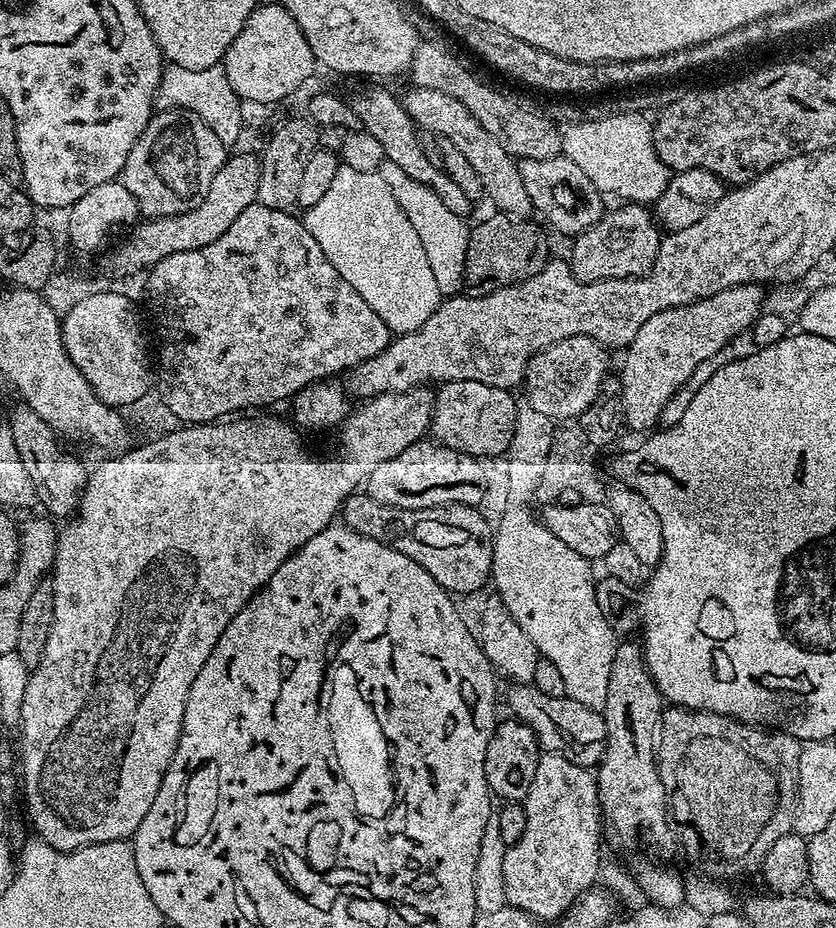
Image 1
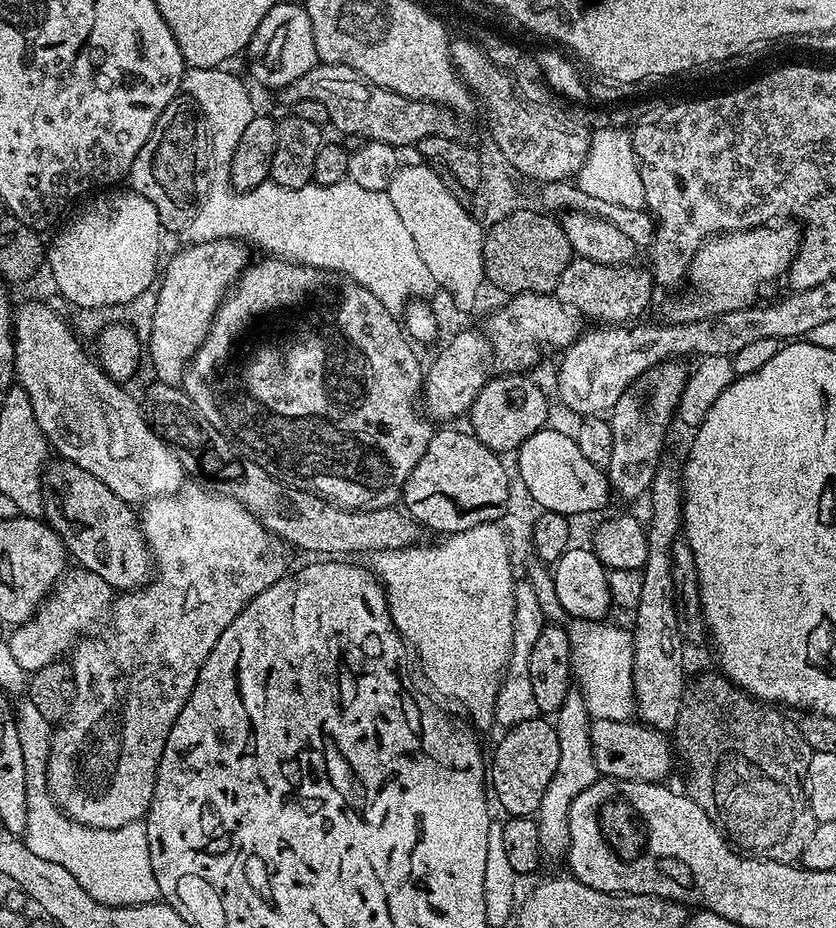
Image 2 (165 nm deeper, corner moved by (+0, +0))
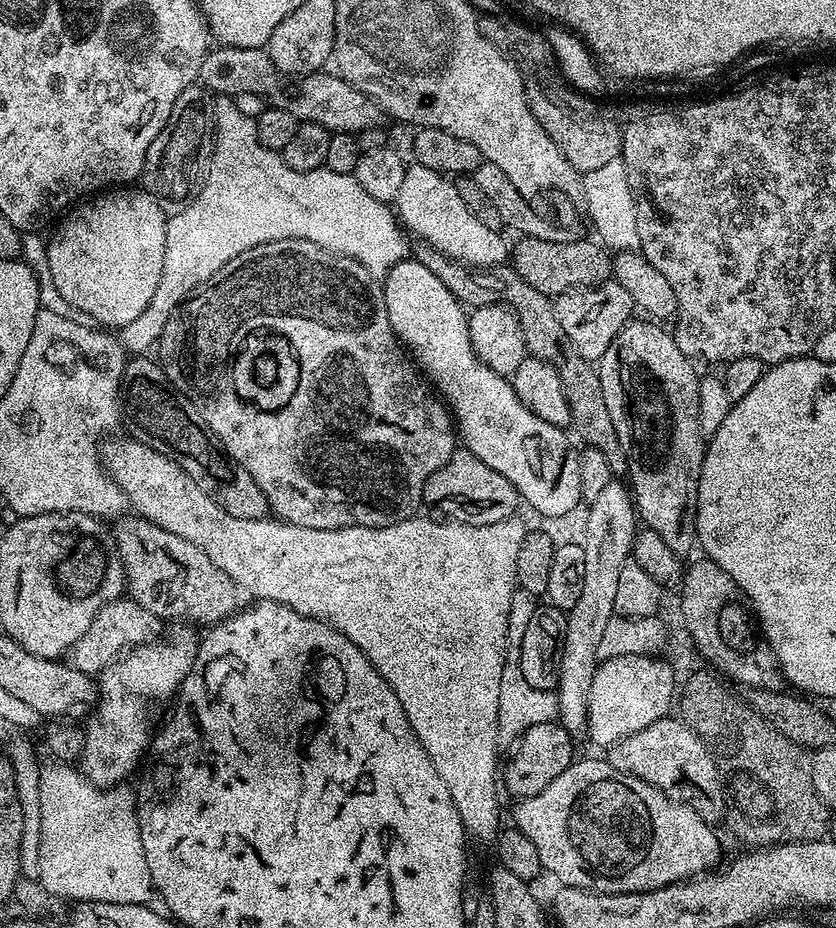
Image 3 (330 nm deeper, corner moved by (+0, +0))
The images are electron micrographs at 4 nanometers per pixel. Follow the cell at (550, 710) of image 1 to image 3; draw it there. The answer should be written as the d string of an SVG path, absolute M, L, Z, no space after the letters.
M665 718L646 726L646 730L638 730L638 734L630 734L607 749L606 759L614 766L614 770L622 770L660 792L664 792L678 804L686 804L693 808L705 822L715 825L716 820L723 821L726 816L726 792L722 787L722 777L716 769L714 758L708 753L707 746L700 741L698 734L690 730L679 718Z

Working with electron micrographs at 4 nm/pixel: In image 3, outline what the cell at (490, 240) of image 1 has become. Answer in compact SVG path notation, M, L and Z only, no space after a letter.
M524 238L517 248L515 245L510 263L519 276L534 286L534 290L555 298L564 292L603 284L612 276L609 253L595 239L592 240L581 238L570 242L550 242Z

